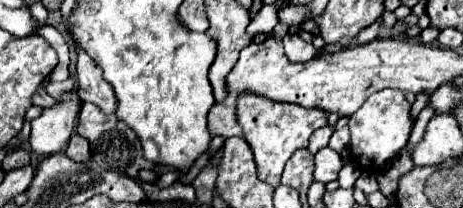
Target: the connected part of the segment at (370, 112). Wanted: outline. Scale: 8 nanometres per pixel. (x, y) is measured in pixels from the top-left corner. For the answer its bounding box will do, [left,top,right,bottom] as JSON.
[349,90,413,172]

